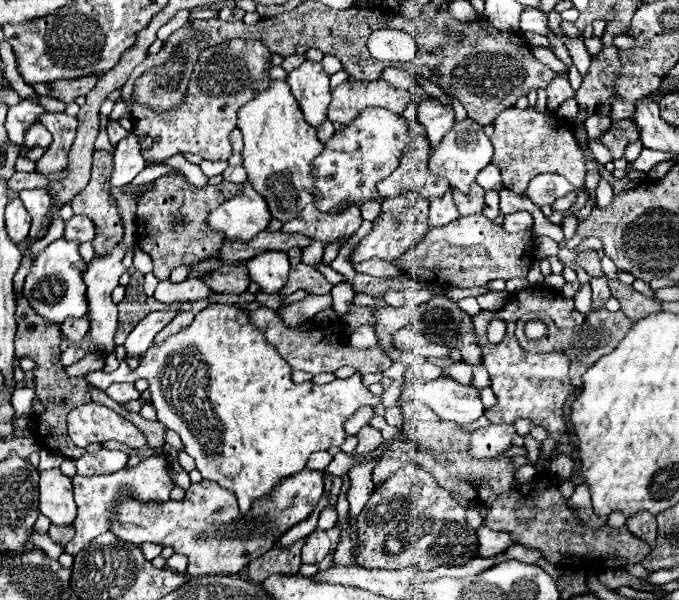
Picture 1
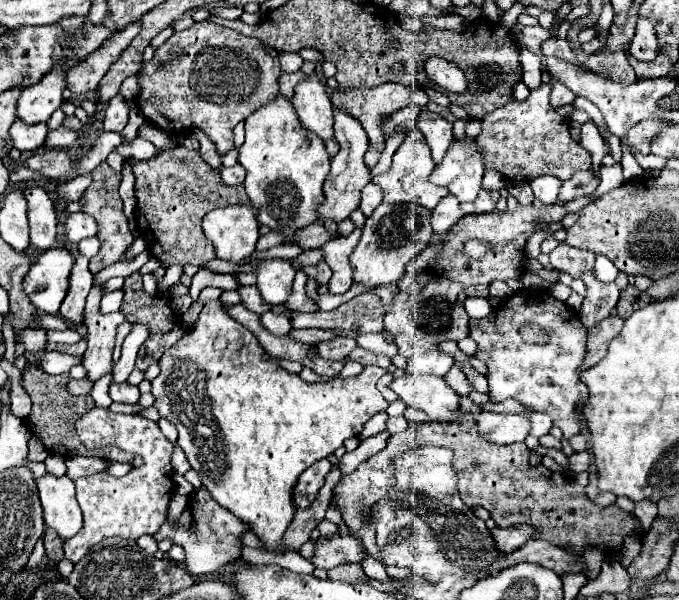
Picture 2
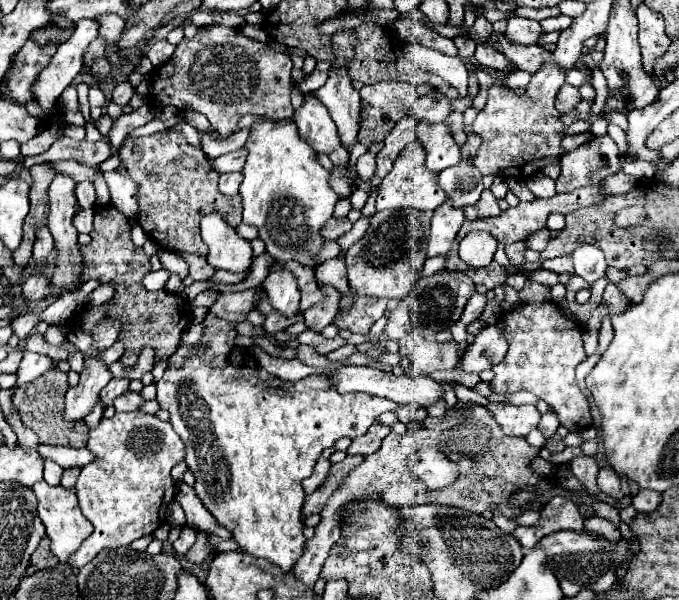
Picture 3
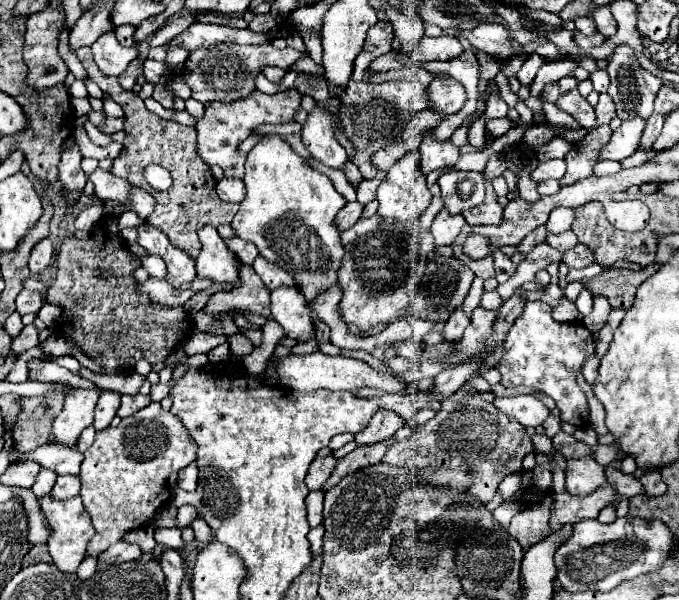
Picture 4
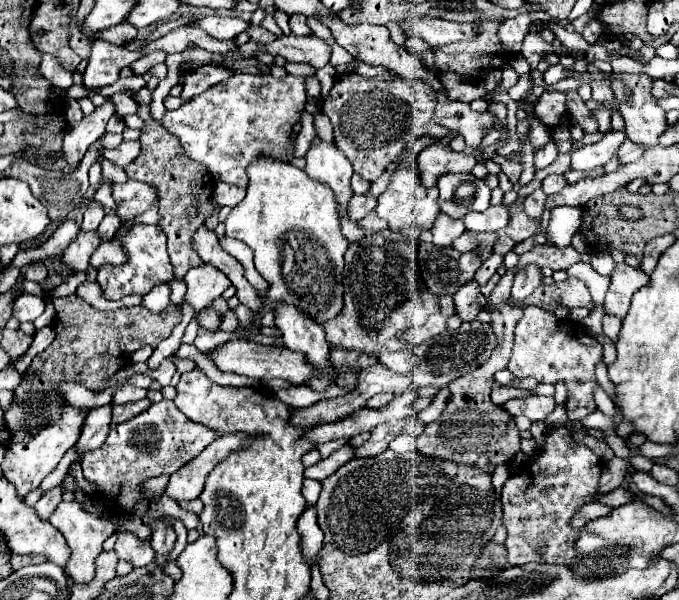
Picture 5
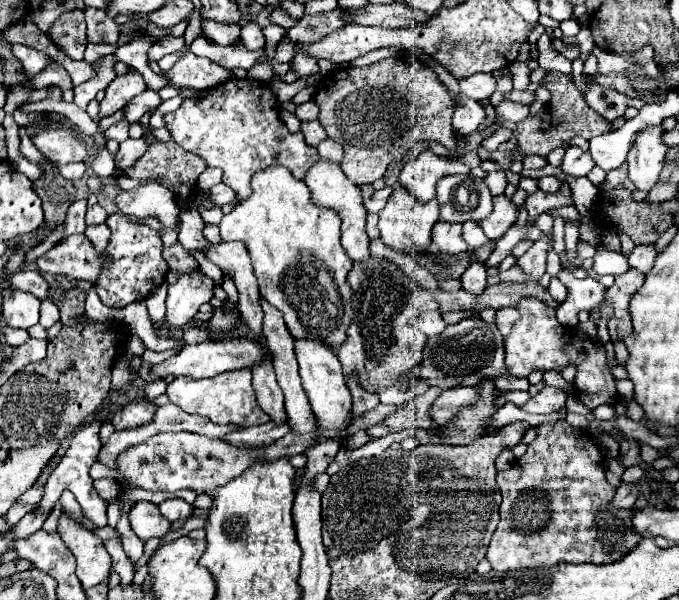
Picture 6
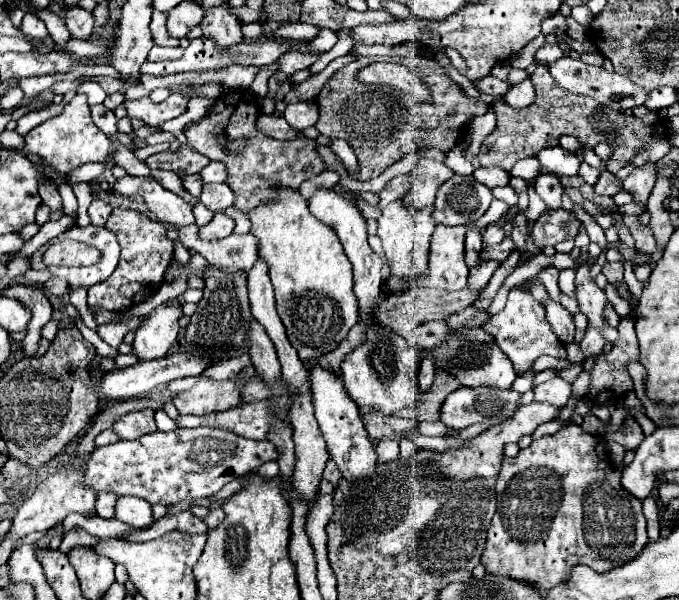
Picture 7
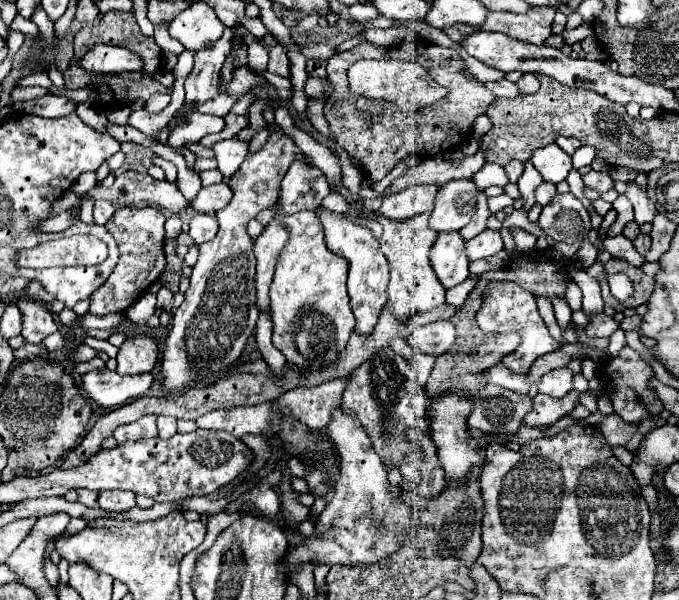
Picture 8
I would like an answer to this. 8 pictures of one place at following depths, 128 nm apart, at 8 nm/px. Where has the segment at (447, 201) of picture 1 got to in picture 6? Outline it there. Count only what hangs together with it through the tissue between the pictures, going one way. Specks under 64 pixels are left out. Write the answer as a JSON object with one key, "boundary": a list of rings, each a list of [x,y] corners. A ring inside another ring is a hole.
{"boundary":[[[438,220],[432,228],[432,242],[440,248],[440,252],[458,258],[464,250],[468,250],[466,242],[462,240],[462,224],[448,224]]]}

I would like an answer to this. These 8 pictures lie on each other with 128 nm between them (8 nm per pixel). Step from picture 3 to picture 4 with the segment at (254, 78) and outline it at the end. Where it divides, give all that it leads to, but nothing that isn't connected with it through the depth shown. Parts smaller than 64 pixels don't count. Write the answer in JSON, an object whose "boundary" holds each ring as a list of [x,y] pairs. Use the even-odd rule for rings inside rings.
{"boundary":[[[270,42],[266,44],[254,44],[254,46],[226,46],[226,44],[218,44],[212,48],[200,48],[196,52],[192,52],[184,64],[184,82],[192,88],[192,98],[200,100],[202,104],[212,102],[212,100],[238,100],[242,96],[246,96],[248,92],[252,92],[254,86],[254,76],[256,72],[260,72],[262,66],[270,64],[270,66],[280,66],[280,68],[288,68],[290,64],[294,64],[298,58],[308,56],[308,52],[300,52],[294,50],[290,46],[278,50],[274,48]]]}

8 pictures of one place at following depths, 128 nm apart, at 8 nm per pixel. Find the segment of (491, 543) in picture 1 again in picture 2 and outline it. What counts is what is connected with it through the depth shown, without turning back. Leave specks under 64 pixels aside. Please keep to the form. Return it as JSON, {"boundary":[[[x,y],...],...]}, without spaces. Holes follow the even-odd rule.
{"boundary":[[[518,524],[512,528],[494,528],[492,536],[498,544],[498,548],[502,552],[514,552],[520,546],[524,546],[530,538],[534,538],[536,532],[532,532],[532,528],[528,528],[528,524]]]}

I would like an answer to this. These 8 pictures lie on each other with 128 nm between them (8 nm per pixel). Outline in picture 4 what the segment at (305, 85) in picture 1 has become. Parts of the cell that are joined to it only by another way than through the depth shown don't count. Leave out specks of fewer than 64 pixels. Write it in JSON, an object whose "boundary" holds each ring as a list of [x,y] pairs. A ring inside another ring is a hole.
{"boundary":[[[314,108],[308,114],[306,124],[302,124],[302,142],[308,152],[328,168],[344,170],[348,162],[346,150],[336,142],[330,118],[324,108]]]}

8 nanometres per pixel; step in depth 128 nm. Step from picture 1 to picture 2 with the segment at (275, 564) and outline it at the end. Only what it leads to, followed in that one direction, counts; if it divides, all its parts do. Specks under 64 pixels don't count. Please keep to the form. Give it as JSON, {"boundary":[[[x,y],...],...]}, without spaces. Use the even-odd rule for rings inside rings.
{"boundary":[[[334,466],[328,476],[324,486],[320,488],[316,500],[306,508],[306,510],[296,510],[292,524],[288,526],[286,534],[284,534],[284,548],[286,550],[298,550],[300,544],[304,544],[310,538],[310,532],[316,528],[316,524],[324,518],[330,498],[332,498],[332,488],[336,486],[336,482],[340,480],[342,470],[338,466]]]}

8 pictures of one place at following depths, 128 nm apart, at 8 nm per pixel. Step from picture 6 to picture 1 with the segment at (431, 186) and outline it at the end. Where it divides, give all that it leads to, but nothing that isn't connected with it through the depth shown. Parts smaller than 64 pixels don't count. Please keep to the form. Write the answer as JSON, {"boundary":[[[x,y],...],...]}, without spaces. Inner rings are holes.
{"boundary":[[[422,100],[418,104],[418,120],[426,128],[432,148],[438,148],[444,134],[452,130],[454,112],[446,108],[440,100]]]}

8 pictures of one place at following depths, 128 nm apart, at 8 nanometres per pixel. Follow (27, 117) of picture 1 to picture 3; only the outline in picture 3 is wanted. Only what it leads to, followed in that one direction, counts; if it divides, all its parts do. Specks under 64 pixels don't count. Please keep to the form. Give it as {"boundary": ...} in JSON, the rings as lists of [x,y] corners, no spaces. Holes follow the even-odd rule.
{"boundary":[[[78,20],[72,36],[58,46],[50,64],[40,72],[32,92],[42,108],[52,108],[62,90],[78,76],[84,64],[84,52],[98,36],[100,24],[96,20]]]}

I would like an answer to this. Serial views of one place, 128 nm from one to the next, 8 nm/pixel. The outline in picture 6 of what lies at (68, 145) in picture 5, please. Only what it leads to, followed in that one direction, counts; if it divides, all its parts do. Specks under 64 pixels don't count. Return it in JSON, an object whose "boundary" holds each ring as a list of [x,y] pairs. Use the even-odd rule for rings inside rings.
{"boundary":[[[128,68],[128,72],[118,74],[116,80],[112,80],[112,84],[106,90],[108,92],[106,92],[104,100],[100,102],[100,118],[124,108],[128,104],[128,100],[132,100],[134,96],[138,96],[140,92],[146,90],[146,82],[138,70]]]}

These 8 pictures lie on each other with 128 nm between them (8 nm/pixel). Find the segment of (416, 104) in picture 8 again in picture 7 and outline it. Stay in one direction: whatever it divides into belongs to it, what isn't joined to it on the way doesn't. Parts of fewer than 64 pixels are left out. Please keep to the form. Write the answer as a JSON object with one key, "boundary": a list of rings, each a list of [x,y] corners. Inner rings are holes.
{"boundary":[[[396,62],[368,64],[360,68],[358,80],[362,80],[362,84],[386,84],[386,86],[400,88],[406,94],[412,94],[416,102],[428,100],[428,86],[404,64],[396,64]]]}

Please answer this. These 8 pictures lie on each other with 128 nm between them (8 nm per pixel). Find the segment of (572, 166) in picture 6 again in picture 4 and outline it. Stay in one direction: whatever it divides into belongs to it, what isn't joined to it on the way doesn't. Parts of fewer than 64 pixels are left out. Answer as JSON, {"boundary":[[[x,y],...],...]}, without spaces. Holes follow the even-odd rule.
{"boundary":[[[632,118],[624,120],[618,130],[612,132],[610,142],[600,150],[600,160],[624,160],[632,152],[638,150],[640,136],[644,130],[644,120],[642,118]]]}

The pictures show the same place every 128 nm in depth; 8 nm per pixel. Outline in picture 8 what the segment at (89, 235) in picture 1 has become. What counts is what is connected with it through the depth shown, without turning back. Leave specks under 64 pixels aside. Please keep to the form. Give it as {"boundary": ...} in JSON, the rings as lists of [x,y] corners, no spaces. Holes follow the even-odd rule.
{"boundary":[[[96,200],[94,202],[94,222],[96,224],[106,224],[110,220],[110,216],[114,214],[114,206],[108,204],[106,200]]]}

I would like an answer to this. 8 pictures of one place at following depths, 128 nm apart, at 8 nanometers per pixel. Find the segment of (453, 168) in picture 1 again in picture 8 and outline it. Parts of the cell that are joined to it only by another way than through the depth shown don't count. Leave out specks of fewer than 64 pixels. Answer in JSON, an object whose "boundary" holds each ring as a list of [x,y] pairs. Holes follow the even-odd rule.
{"boundary":[[[452,180],[444,184],[430,214],[430,226],[436,232],[462,230],[474,214],[476,192],[478,186],[472,180]]]}

